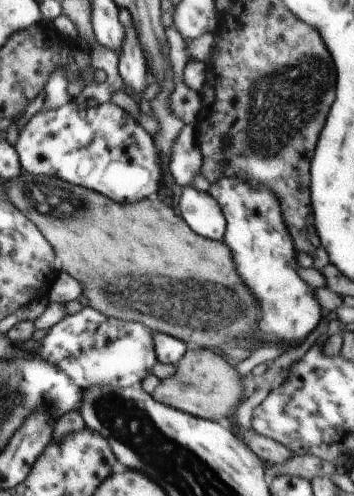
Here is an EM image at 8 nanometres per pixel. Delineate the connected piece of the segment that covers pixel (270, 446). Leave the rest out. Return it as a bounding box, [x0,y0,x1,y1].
[226,415,293,464]

